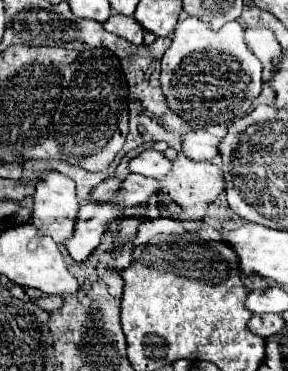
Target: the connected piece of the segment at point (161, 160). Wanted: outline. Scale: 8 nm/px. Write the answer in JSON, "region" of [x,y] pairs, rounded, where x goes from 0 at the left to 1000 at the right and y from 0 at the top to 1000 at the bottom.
{"region":[[[500,402],[486,418],[472,418],[465,429],[451,429],[451,466],[479,466],[500,477],[528,477],[528,482],[563,482],[583,461],[590,461],[597,434],[576,429],[563,412],[535,407],[535,402]]]}

